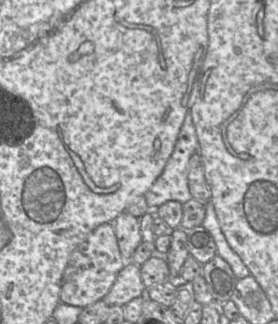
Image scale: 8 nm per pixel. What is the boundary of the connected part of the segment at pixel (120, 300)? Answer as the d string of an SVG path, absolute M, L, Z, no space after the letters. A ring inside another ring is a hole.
M134 262L125 263L109 292L102 299L108 306L124 306L146 293L147 288L141 278L140 266Z

